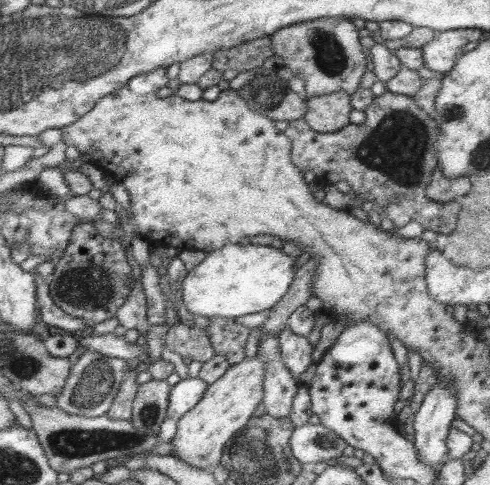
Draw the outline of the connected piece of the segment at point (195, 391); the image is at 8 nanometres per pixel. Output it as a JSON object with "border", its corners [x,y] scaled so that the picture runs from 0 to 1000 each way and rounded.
{"border":[[[382,777],[367,781],[359,796],[351,796],[345,812],[341,858],[329,876],[329,889],[320,897],[327,907],[345,911],[361,895],[361,876],[367,862],[376,860],[408,829],[416,806],[422,802],[422,788],[404,777]]]}

